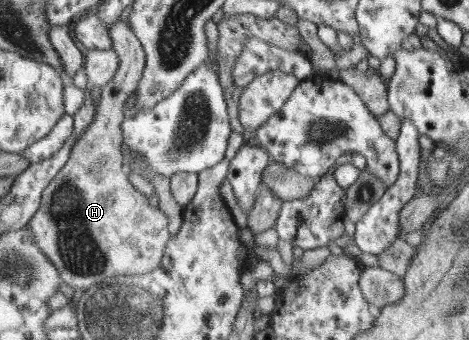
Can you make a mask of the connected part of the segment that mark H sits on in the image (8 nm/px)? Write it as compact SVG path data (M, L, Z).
M117 20L110 28L113 47L119 54L120 66L109 85L101 88L100 104L94 121L82 137L76 142L70 159L43 193L41 207L30 220L26 230L35 236L43 252L49 260L59 268L59 276L75 290L89 290L99 282L115 278L131 278L135 275L147 275L155 271L163 262L167 245L172 237L170 231L171 218L167 217L159 208L149 206L149 200L129 182L126 157L122 147L124 134L122 124L125 122L125 104L137 90L143 70L145 70L145 50L141 46L139 37L131 28L129 20Z

